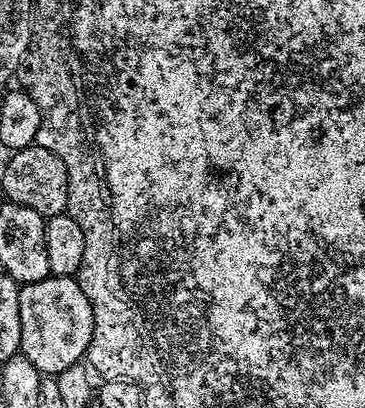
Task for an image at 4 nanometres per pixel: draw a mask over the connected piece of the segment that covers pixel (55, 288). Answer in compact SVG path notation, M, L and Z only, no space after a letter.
M50 277L43 281L24 284L19 290L19 338L20 354L24 355L42 376L54 376L65 369L80 364L86 358L93 336L93 306L87 301L76 278Z

